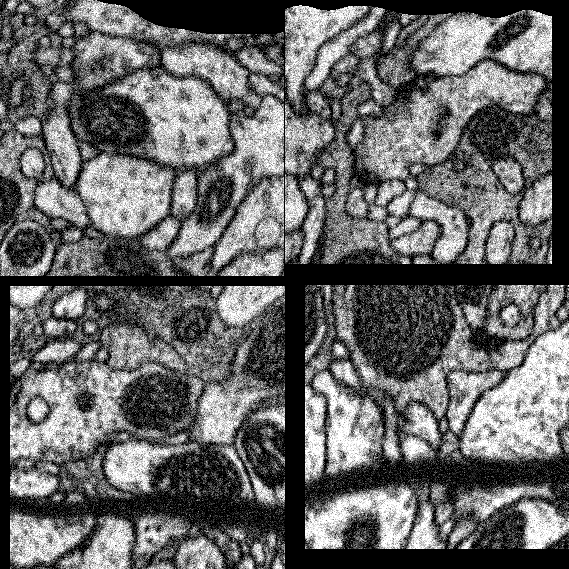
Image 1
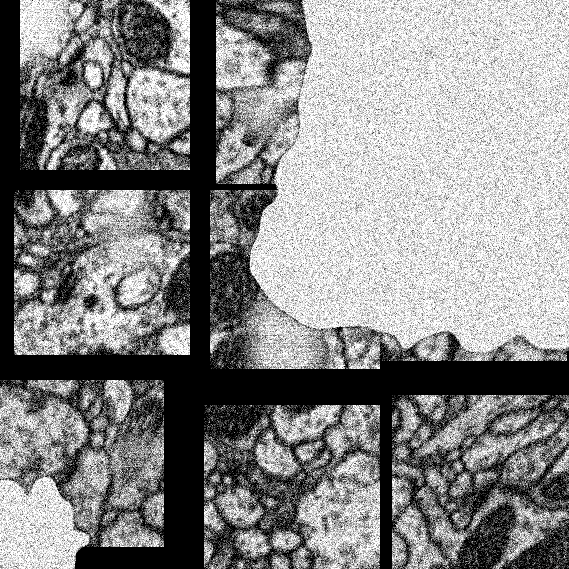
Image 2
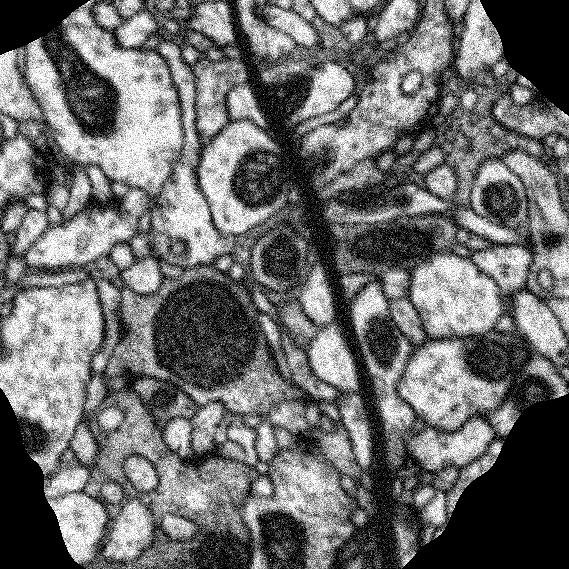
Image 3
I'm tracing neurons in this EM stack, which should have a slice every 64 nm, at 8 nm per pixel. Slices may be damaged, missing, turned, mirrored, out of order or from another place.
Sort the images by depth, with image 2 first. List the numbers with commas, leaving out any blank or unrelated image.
2, 1, 3

